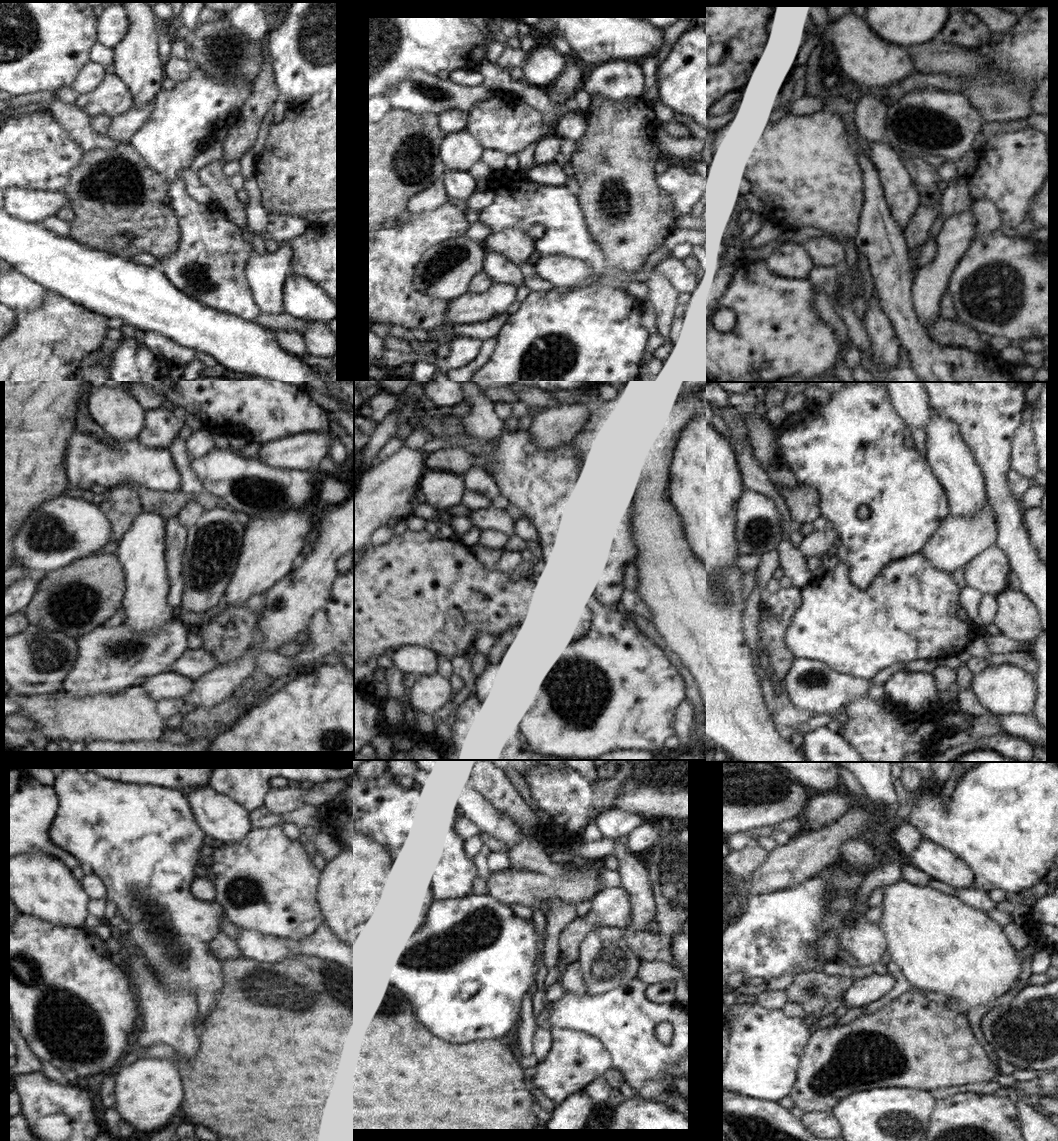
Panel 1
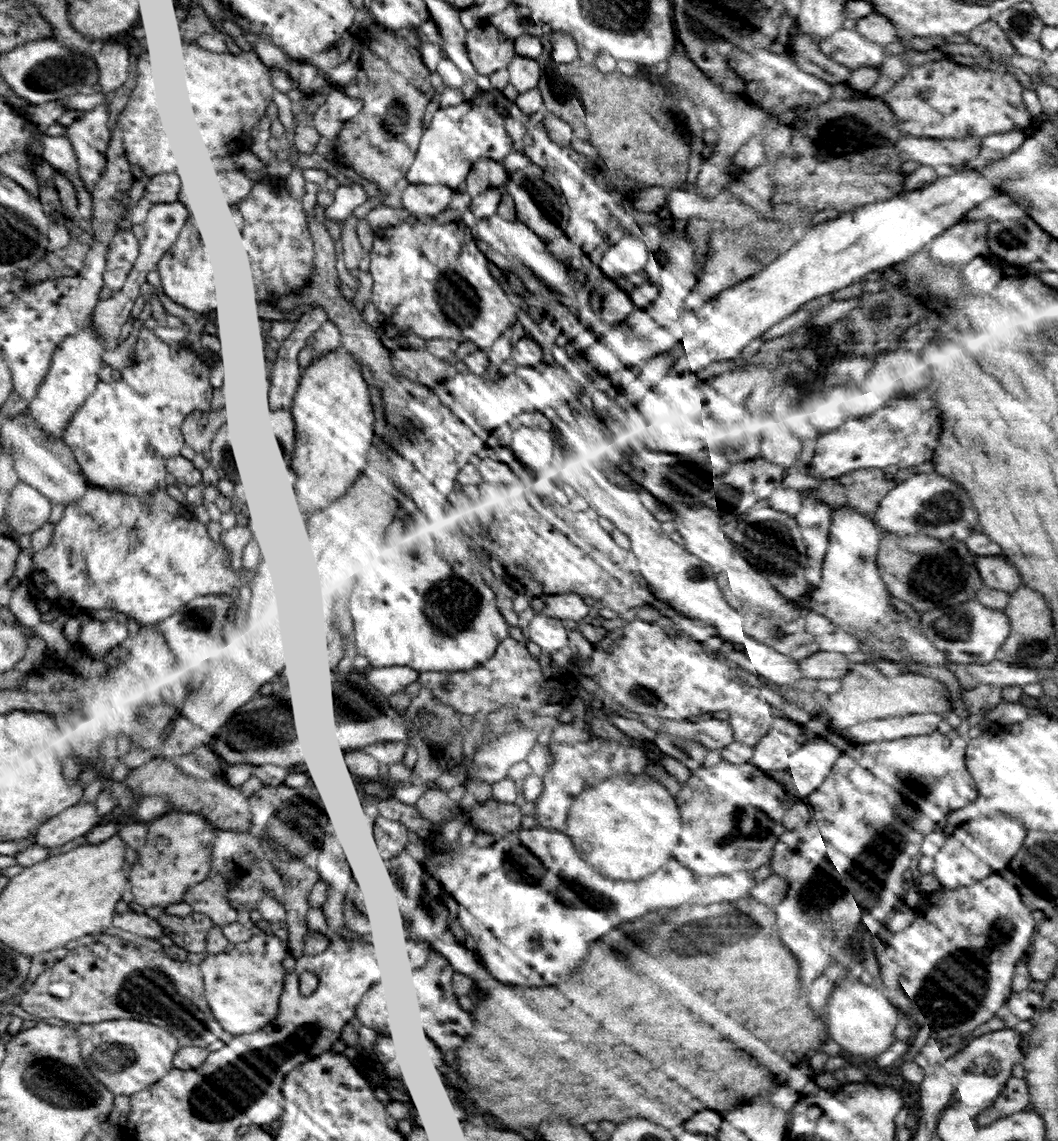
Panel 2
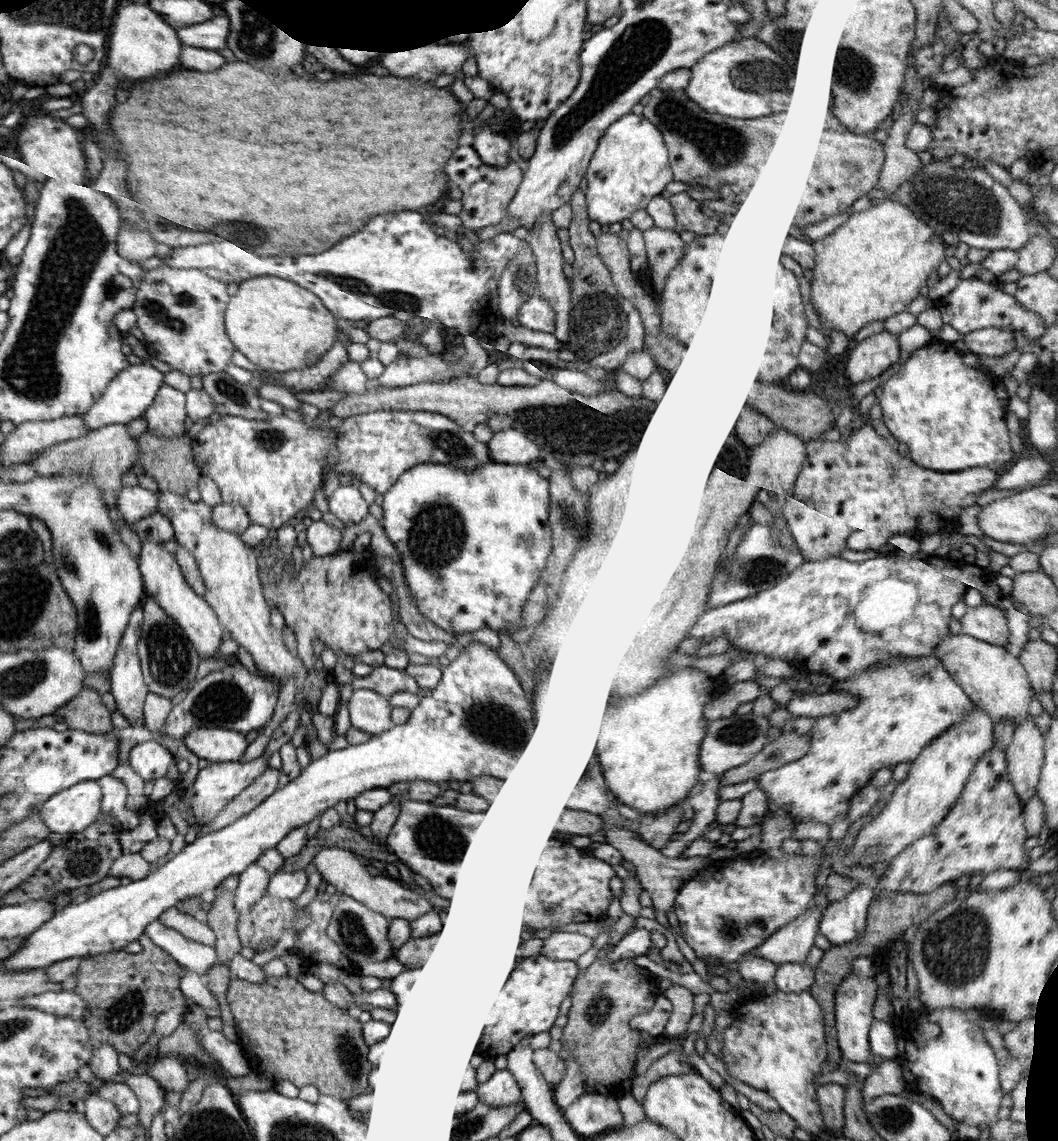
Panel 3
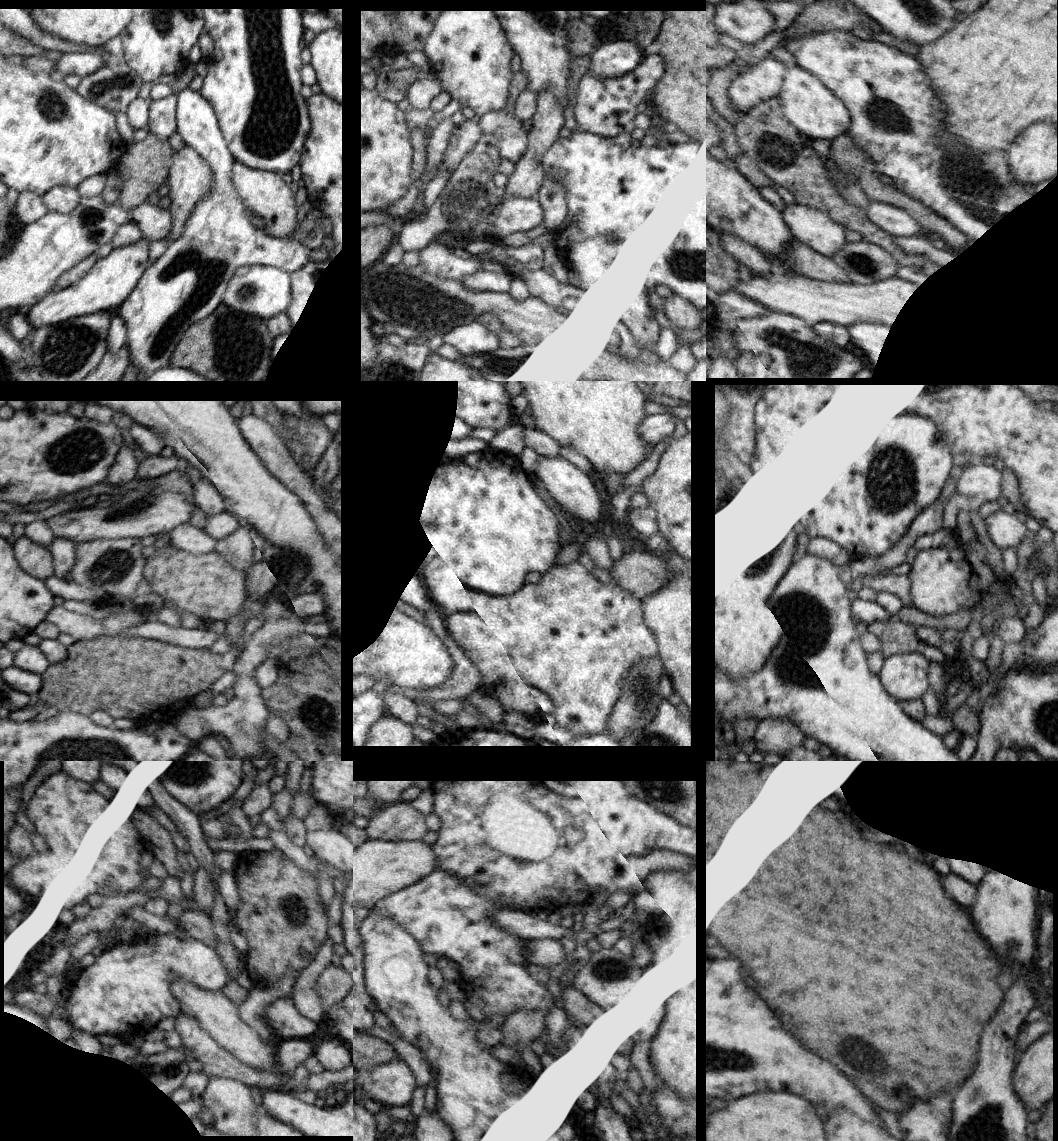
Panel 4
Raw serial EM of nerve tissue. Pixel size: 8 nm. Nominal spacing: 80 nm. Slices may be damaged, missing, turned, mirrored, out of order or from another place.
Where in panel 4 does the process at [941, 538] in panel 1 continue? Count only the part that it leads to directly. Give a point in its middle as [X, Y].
[378, 867]

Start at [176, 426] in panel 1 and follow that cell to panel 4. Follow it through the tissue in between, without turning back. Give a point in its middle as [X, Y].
[761, 82]

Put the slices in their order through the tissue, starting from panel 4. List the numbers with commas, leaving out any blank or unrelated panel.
4, 3, 2, 1

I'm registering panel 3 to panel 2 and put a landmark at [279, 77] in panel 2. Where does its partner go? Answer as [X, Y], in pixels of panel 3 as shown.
[706, 1054]

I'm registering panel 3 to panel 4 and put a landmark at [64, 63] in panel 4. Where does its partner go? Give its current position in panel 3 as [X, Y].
[281, 397]

